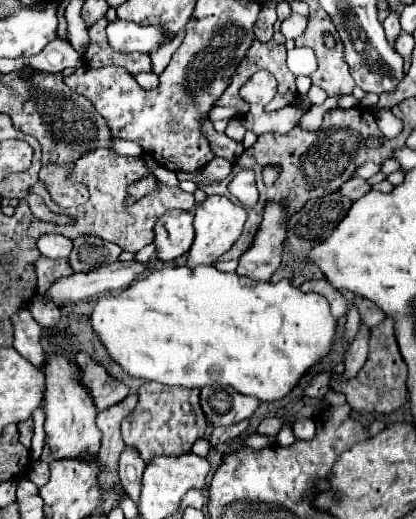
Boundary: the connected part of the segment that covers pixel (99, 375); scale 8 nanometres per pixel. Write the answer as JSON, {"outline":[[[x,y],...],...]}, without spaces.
{"outline":[[[78,352],[76,364],[82,370],[82,382],[90,388],[90,394],[98,410],[106,410],[108,406],[114,406],[128,396],[130,388],[120,380],[112,378],[106,366],[98,364],[90,354]]]}

